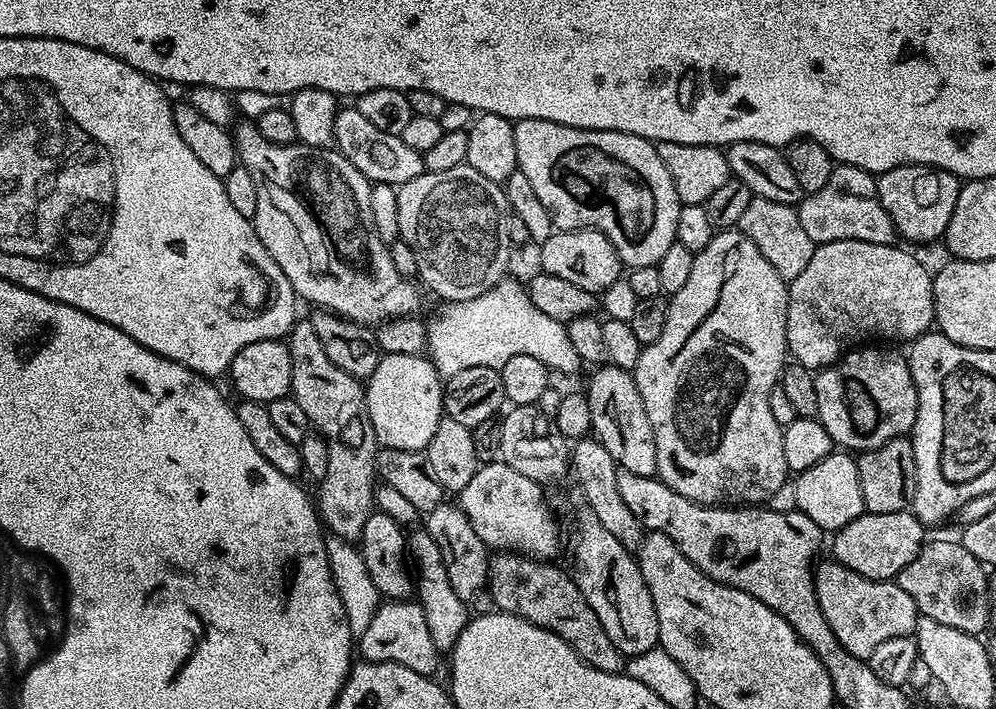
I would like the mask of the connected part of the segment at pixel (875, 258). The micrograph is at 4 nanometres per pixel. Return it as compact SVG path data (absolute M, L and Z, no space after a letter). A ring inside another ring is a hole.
M839 240L838 242L821 244L814 250L810 263L806 265L806 270L802 270L802 274L798 274L798 278L791 281L788 290L788 352L791 355L796 355L793 356L795 363L804 364L813 370L827 368L828 365L836 363L842 352L840 343L847 338L848 332L872 332L875 328L880 328L880 332L884 336L893 336L896 340L911 342L917 336L924 335L925 332L933 327L936 319L936 303L932 297L933 277L930 275L930 272L928 276L923 262L918 257L911 256L904 248L896 247L895 243L875 244L874 242L858 242L857 240Z

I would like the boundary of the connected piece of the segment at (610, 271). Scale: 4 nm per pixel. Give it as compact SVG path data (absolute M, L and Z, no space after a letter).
M566 228L553 231L550 238L539 245L540 265L543 271L554 278L562 278L582 290L603 294L615 280L621 279L622 261L620 253L598 228Z

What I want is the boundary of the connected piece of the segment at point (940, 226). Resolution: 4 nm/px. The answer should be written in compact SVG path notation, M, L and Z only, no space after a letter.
M902 164L876 176L876 196L880 205L892 219L897 233L916 244L928 244L943 237L961 187L961 181L954 173L930 164Z

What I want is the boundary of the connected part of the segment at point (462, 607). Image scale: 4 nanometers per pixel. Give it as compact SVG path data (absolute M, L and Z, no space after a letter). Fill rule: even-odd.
M427 530L411 533L410 556L414 561L414 592L418 603L424 607L426 626L430 626L430 638L434 640L437 652L451 653L470 619L469 605L458 594L454 594L454 586L450 586L450 574L446 574L446 566L442 558L442 550L438 550L438 542L430 538Z

